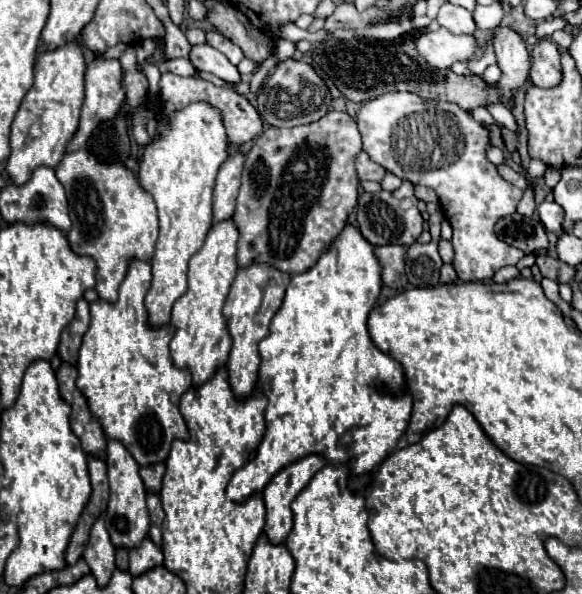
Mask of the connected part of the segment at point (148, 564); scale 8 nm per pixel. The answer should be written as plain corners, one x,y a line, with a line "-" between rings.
145,539
141,547
129,553
129,573
133,577
143,575
143,571
151,571
151,567
159,567
159,565
163,565
163,553
149,539

